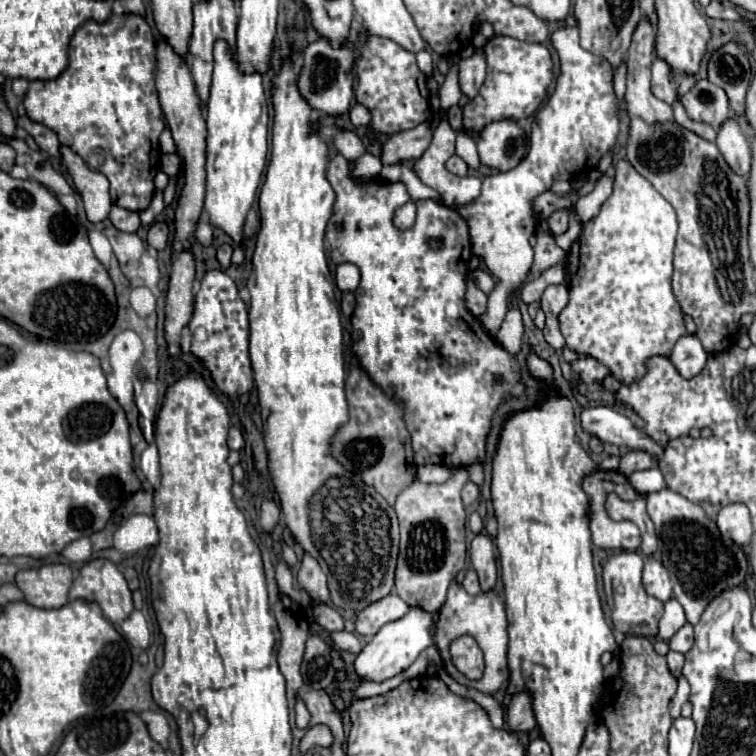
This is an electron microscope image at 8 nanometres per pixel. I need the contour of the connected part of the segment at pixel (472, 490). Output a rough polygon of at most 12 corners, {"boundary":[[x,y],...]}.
{"boundary":[[472,481],[464,485],[462,503],[470,505],[480,495]]}

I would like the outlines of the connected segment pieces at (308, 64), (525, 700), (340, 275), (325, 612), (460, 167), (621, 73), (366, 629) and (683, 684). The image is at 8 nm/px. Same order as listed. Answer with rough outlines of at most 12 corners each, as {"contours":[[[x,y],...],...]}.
{"contours":[[[308,45],[296,79],[302,99],[332,117],[348,113],[352,47]],[[518,693],[506,707],[512,733],[536,727],[530,693]],[[352,263],[336,267],[340,291],[356,291],[360,271]],[[314,605],[316,621],[328,631],[344,631],[344,619],[328,605]],[[452,155],[446,169],[454,175],[468,175],[468,165]],[[618,67],[614,75],[614,93],[618,101],[624,101],[626,91],[626,67]],[[398,595],[358,613],[356,631],[376,635],[382,625],[402,619],[410,607]],[[678,677],[678,691],[670,701],[670,715],[680,717],[680,707],[690,697],[688,681]]]}

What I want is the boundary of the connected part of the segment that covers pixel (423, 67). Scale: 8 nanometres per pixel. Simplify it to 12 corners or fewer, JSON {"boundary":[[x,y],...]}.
{"boundary":[[428,51],[416,55],[418,69],[432,75],[432,57]]}

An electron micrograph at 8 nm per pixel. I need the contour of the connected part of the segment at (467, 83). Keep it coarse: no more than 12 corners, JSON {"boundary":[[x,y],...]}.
{"boundary":[[482,51],[460,61],[462,95],[474,99],[484,83]]}

